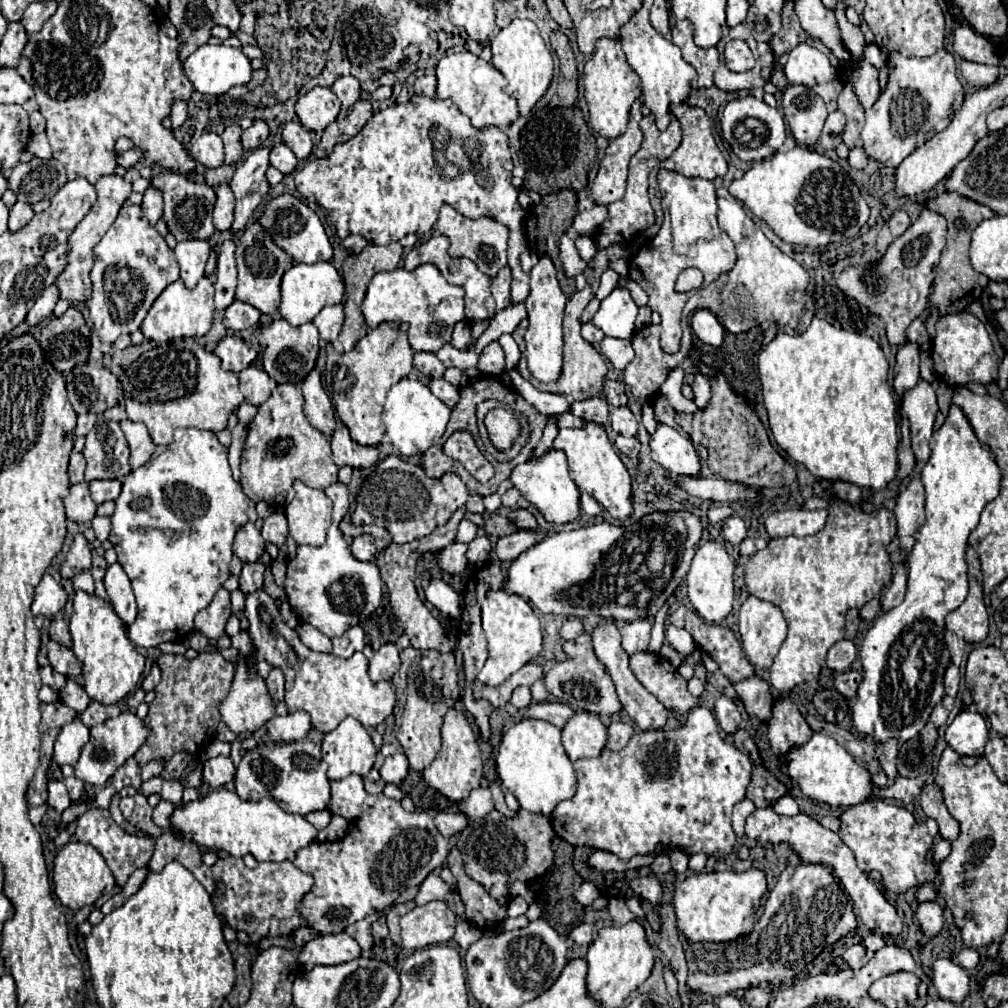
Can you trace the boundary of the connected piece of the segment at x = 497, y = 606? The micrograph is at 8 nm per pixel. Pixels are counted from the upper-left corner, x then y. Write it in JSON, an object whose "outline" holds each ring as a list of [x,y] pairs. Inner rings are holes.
{"outline":[[[488,590],[482,602],[482,628],[488,638],[490,654],[484,668],[478,674],[478,680],[488,686],[502,684],[508,676],[518,672],[526,662],[536,660],[536,656],[542,650],[540,620],[534,614],[532,606],[516,594],[508,594],[504,590]]]}

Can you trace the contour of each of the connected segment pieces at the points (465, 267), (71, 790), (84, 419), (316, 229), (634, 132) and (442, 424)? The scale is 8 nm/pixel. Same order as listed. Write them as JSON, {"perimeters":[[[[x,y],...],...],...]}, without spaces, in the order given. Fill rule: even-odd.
{"perimeters":[[[[432,236],[432,238],[430,238],[430,244],[434,244],[434,248],[432,248],[434,252],[424,252],[424,254],[422,254],[422,248],[418,248],[418,254],[416,254],[416,248],[414,248],[412,256],[410,256],[410,254],[406,256],[404,268],[406,268],[406,270],[414,270],[414,268],[416,268],[420,262],[424,262],[424,260],[426,260],[426,262],[434,262],[434,264],[440,268],[442,276],[444,276],[450,284],[456,284],[456,286],[464,288],[464,292],[466,292],[466,296],[464,296],[466,312],[464,312],[464,314],[466,314],[466,320],[468,320],[470,324],[492,318],[496,306],[494,306],[492,294],[490,294],[490,278],[488,278],[486,274],[482,274],[482,272],[478,270],[478,266],[476,266],[472,260],[448,256],[448,252],[446,252],[446,250],[448,250],[448,238],[446,238],[446,236]],[[436,244],[440,244],[440,246],[436,246]]],[[[62,766],[62,774],[64,774],[62,782],[66,784],[66,788],[68,788],[68,794],[70,794],[72,802],[76,802],[76,800],[82,796],[84,782],[82,782],[82,780],[78,780],[78,778],[74,776],[74,768],[72,768],[72,766]]],[[[82,414],[82,416],[78,416],[78,426],[76,426],[74,434],[76,436],[86,436],[94,428],[94,424],[96,424],[96,416],[94,414]]],[[[280,194],[274,198],[268,198],[262,206],[262,212],[256,220],[292,260],[304,262],[304,264],[316,264],[322,260],[330,260],[334,250],[332,244],[324,232],[324,226],[314,210],[310,210],[302,200],[298,200],[292,194]]],[[[636,100],[630,108],[630,120],[624,134],[614,138],[604,152],[596,180],[592,184],[592,198],[596,204],[612,204],[620,200],[626,192],[628,162],[636,154],[642,142],[642,130],[638,122],[642,120],[642,102]]],[[[402,378],[398,384],[390,388],[384,402],[384,414],[382,414],[386,434],[402,456],[422,454],[432,444],[436,444],[446,430],[448,418],[450,418],[450,408],[442,400],[438,400],[426,384],[410,378]]]]}

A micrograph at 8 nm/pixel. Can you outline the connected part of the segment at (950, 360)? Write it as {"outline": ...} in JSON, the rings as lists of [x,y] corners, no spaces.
{"outline":[[[954,312],[948,316],[940,316],[936,322],[936,338],[932,340],[932,352],[942,362],[942,374],[948,384],[962,386],[966,382],[996,382],[1000,358],[996,356],[990,336],[984,324],[972,316],[970,312]]]}

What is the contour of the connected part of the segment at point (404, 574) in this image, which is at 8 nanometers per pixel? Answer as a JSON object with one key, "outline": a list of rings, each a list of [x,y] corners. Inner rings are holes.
{"outline":[[[458,508],[452,518],[446,522],[446,526],[440,526],[436,528],[432,534],[420,538],[420,540],[414,540],[414,542],[408,542],[408,544],[390,544],[388,548],[380,550],[376,554],[376,566],[380,568],[382,572],[382,580],[384,584],[388,586],[388,592],[390,592],[390,604],[392,604],[392,610],[394,614],[398,616],[398,620],[404,624],[404,630],[412,642],[414,648],[420,648],[420,650],[428,650],[428,648],[434,648],[438,652],[450,652],[450,642],[448,642],[448,636],[446,636],[446,630],[440,626],[440,622],[430,614],[430,610],[424,606],[424,602],[418,598],[416,594],[416,588],[414,588],[414,566],[416,566],[416,558],[424,552],[438,552],[442,548],[446,548],[448,544],[454,542],[456,538],[456,530],[458,530],[458,522],[464,518],[466,514],[466,508]]]}

